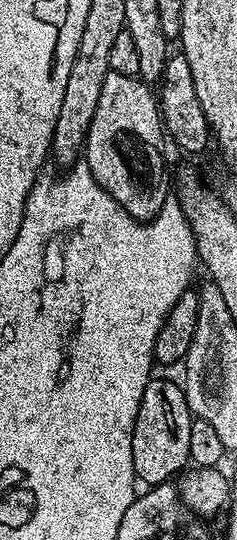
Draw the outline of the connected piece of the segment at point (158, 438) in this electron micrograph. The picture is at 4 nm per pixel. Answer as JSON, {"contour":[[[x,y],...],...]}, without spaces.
{"contour":[[[152,377],[145,388],[145,396],[141,396],[141,408],[137,408],[137,420],[133,424],[133,468],[135,469],[136,479],[140,483],[146,484],[148,487],[160,486],[162,482],[171,482],[188,465],[189,462],[189,428],[191,427],[191,419],[193,415],[187,398],[183,395],[183,387],[178,381],[170,382],[167,378]]]}

